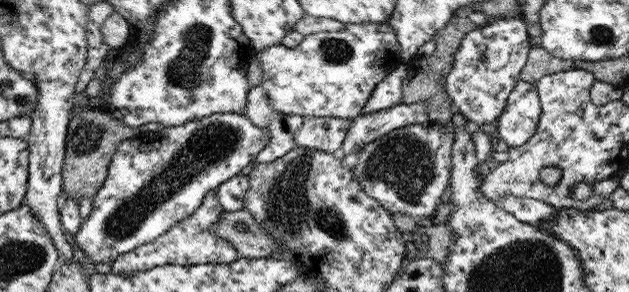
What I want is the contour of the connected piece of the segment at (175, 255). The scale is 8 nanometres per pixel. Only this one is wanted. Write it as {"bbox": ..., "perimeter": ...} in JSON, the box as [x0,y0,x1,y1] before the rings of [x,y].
{"bbox":[111,188,240,275],"perimeter":[[[217,188],[207,192],[203,204],[187,220],[181,220],[181,222],[169,228],[165,234],[162,234],[149,244],[138,246],[131,252],[126,252],[117,257],[117,260],[113,261],[111,272],[119,273],[119,275],[131,275],[131,273],[165,265],[229,264],[237,260],[240,255],[235,250],[235,246],[211,232],[211,225],[217,223],[224,212],[223,208],[219,206],[215,195],[217,195]]]}

